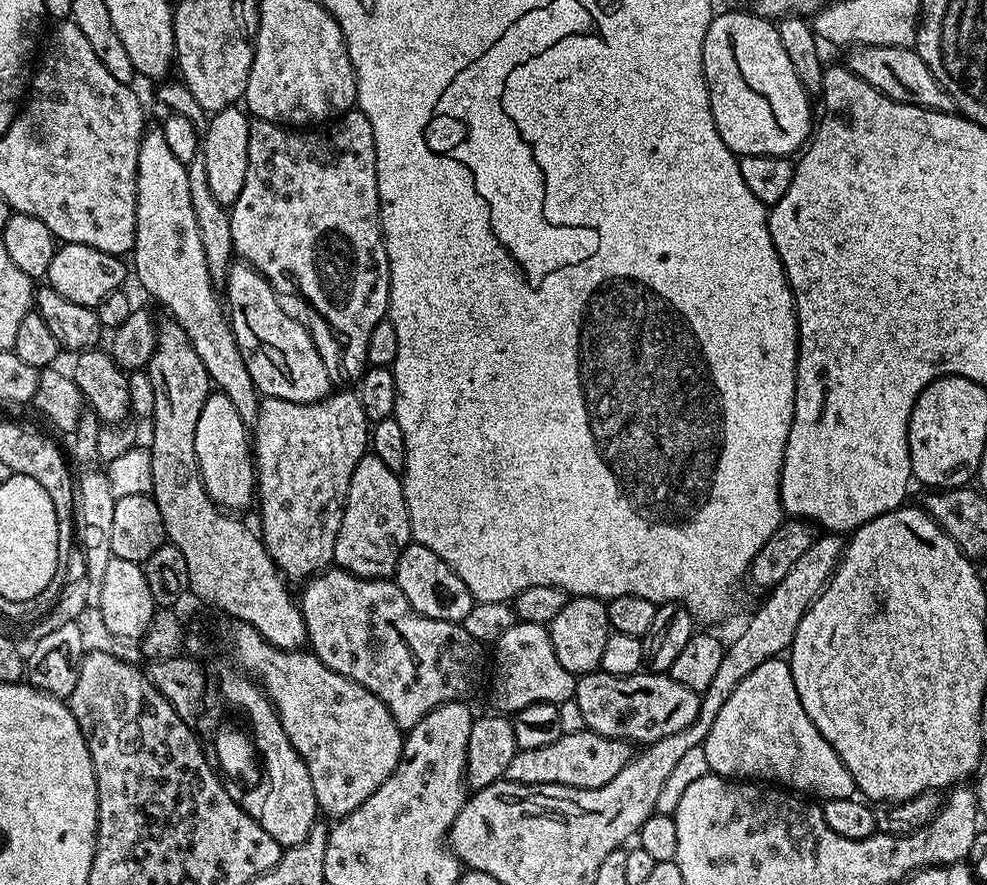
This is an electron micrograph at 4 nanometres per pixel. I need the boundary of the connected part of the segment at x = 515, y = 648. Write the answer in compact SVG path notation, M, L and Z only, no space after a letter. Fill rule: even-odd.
M517 623L502 634L494 645L496 651L497 709L514 714L531 704L565 704L576 694L577 677L554 654L547 627L542 624ZM505 708L505 709L502 709Z

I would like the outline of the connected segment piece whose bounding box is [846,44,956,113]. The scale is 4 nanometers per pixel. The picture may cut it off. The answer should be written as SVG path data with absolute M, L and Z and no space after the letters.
M861 44L853 47L846 61L848 71L853 72L858 78L870 82L874 90L886 94L886 98L897 100L910 106L919 108L935 108L937 112L956 112L956 103L946 94L946 90L930 74L930 66L922 62L916 53L915 47L903 48L902 46L874 46Z

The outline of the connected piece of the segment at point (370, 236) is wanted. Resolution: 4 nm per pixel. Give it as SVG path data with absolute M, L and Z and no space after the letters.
M358 110L344 113L328 127L323 130L293 130L288 126L271 124L268 120L253 119L251 121L250 162L246 166L246 183L242 186L242 194L238 194L238 198L230 206L230 234L235 255L241 261L251 264L257 272L261 272L268 279L268 284L275 290L276 295L283 298L282 303L287 311L300 314L304 308L304 300L308 303L303 319L306 321L308 333L312 335L318 354L322 354L322 362L326 366L328 377L337 385L352 386L359 381L360 375L364 373L368 364L366 346L370 342L370 330L374 330L374 326L378 326L378 322L385 319L388 314L388 255L384 245L384 231L380 229L374 130L366 114Z

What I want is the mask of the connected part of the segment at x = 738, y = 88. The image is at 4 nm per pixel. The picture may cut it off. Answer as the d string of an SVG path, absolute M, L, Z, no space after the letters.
M755 11L748 12L724 12L713 15L710 26L706 30L704 39L704 77L708 83L708 93L710 94L710 106L714 114L714 126L726 142L729 150L736 153L737 157L741 156L786 156L791 157L799 153L807 145L814 131L814 112L812 116L812 104L808 91L798 82L798 74L794 74L794 66L790 66L790 58L786 55L786 46L782 46L782 38L778 38L776 24L771 19L763 16L757 16Z

